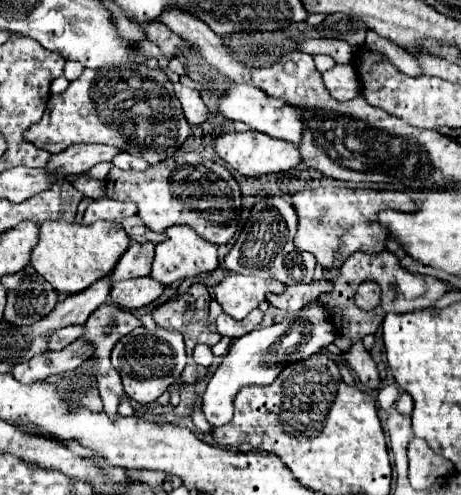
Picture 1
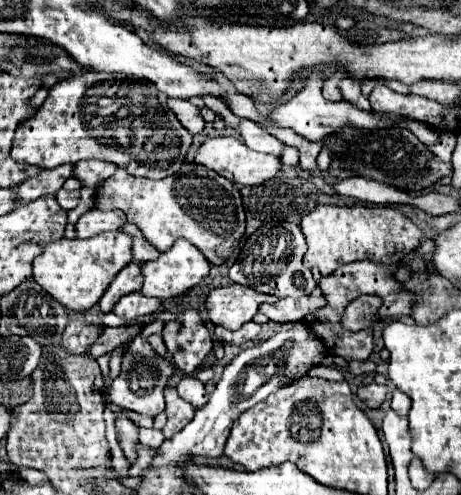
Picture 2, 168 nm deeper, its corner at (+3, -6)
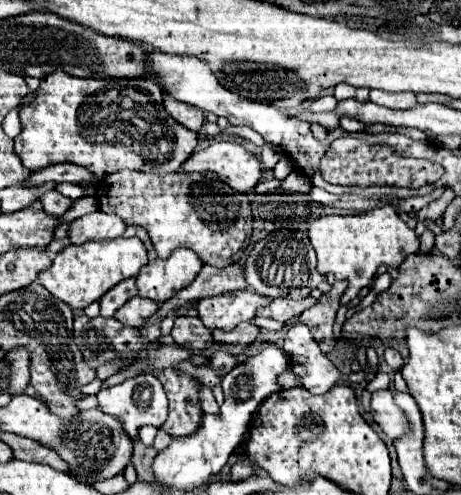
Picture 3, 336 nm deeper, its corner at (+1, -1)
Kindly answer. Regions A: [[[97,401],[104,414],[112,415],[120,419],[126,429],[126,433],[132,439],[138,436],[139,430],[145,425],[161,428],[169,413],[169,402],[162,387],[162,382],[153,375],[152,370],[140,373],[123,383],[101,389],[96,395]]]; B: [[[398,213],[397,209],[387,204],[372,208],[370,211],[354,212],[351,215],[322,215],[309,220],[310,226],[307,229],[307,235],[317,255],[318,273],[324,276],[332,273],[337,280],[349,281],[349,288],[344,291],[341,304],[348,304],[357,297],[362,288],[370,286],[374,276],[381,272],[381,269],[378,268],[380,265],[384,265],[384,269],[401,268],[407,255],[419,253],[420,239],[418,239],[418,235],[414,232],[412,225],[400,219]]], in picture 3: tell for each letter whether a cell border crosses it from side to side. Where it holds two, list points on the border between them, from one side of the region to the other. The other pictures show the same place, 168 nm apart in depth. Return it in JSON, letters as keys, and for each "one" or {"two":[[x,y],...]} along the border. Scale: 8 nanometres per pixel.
{"A":"one","B":"one"}

